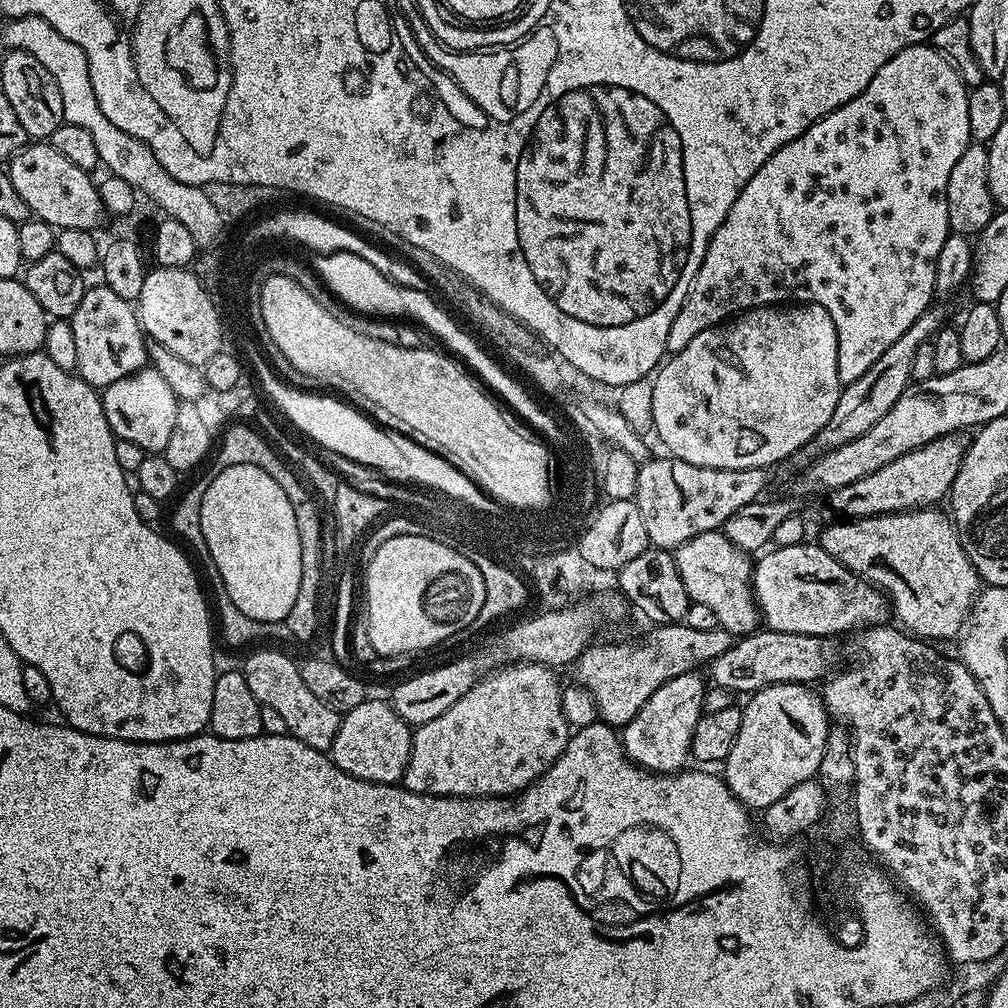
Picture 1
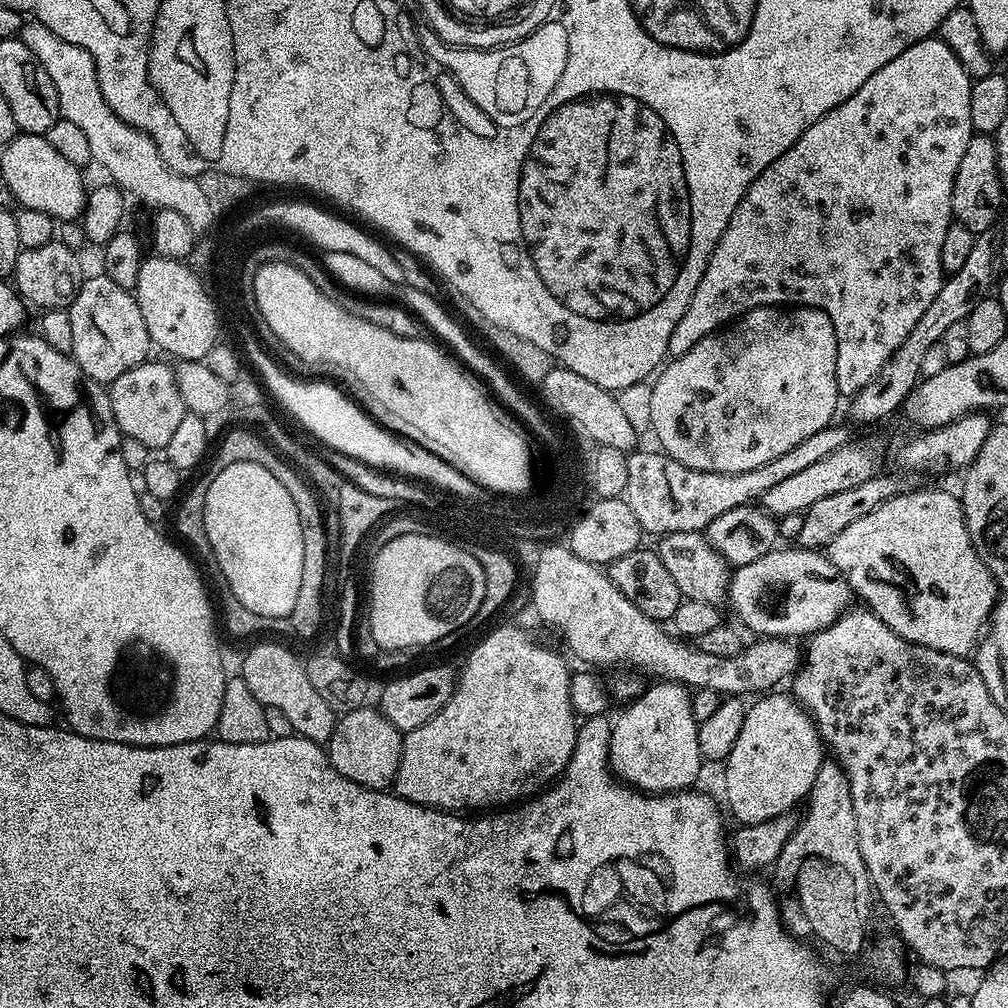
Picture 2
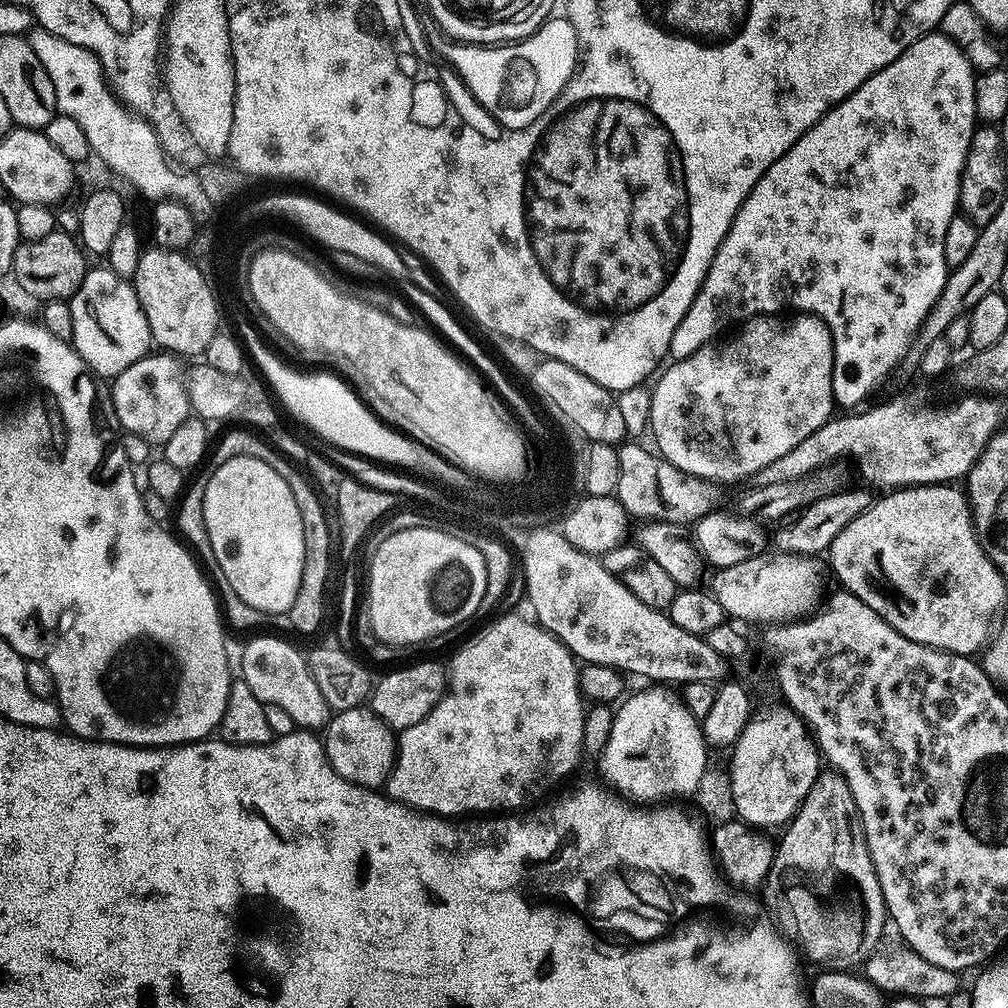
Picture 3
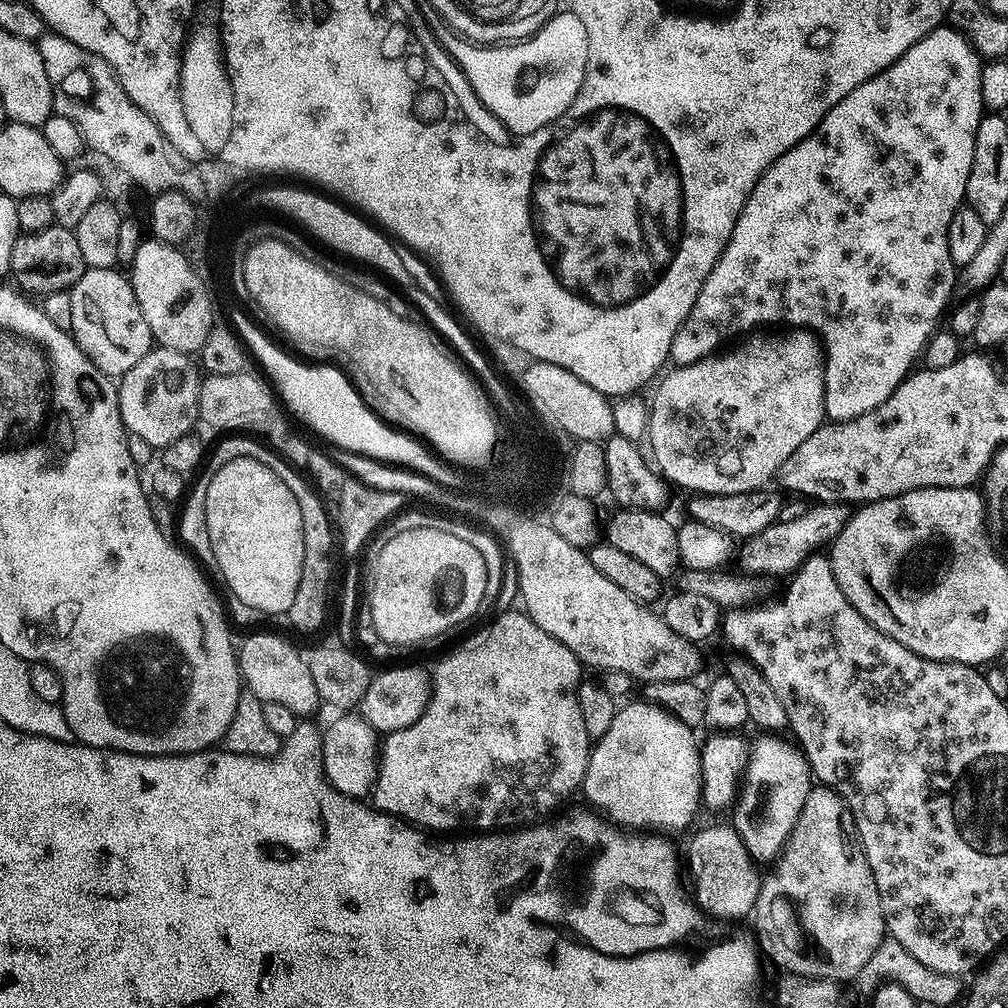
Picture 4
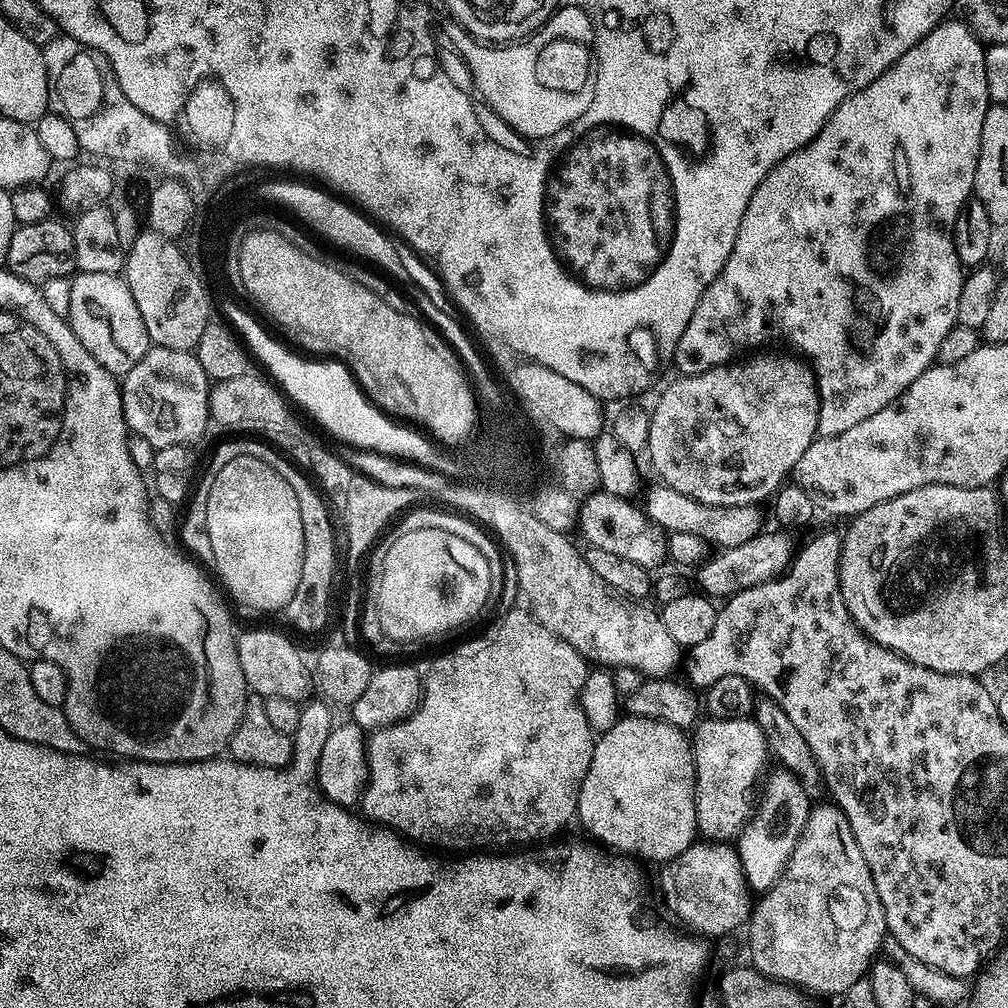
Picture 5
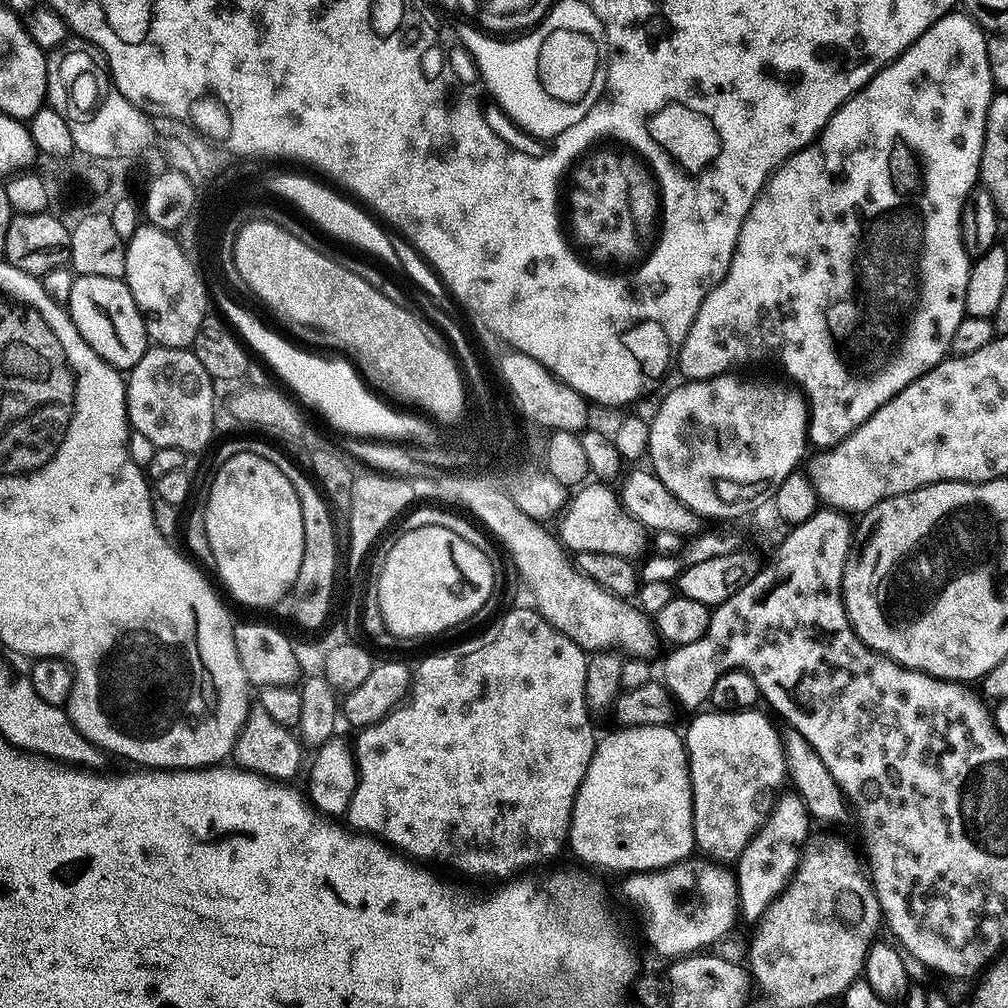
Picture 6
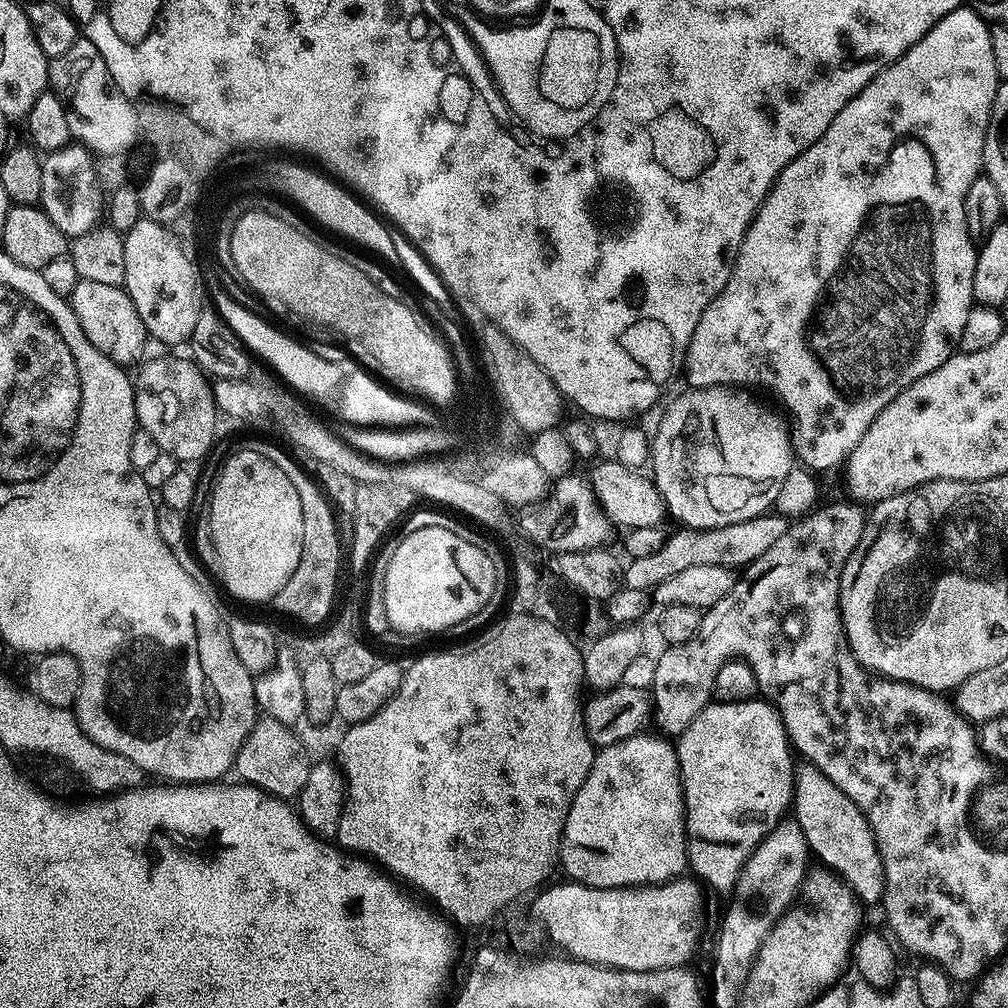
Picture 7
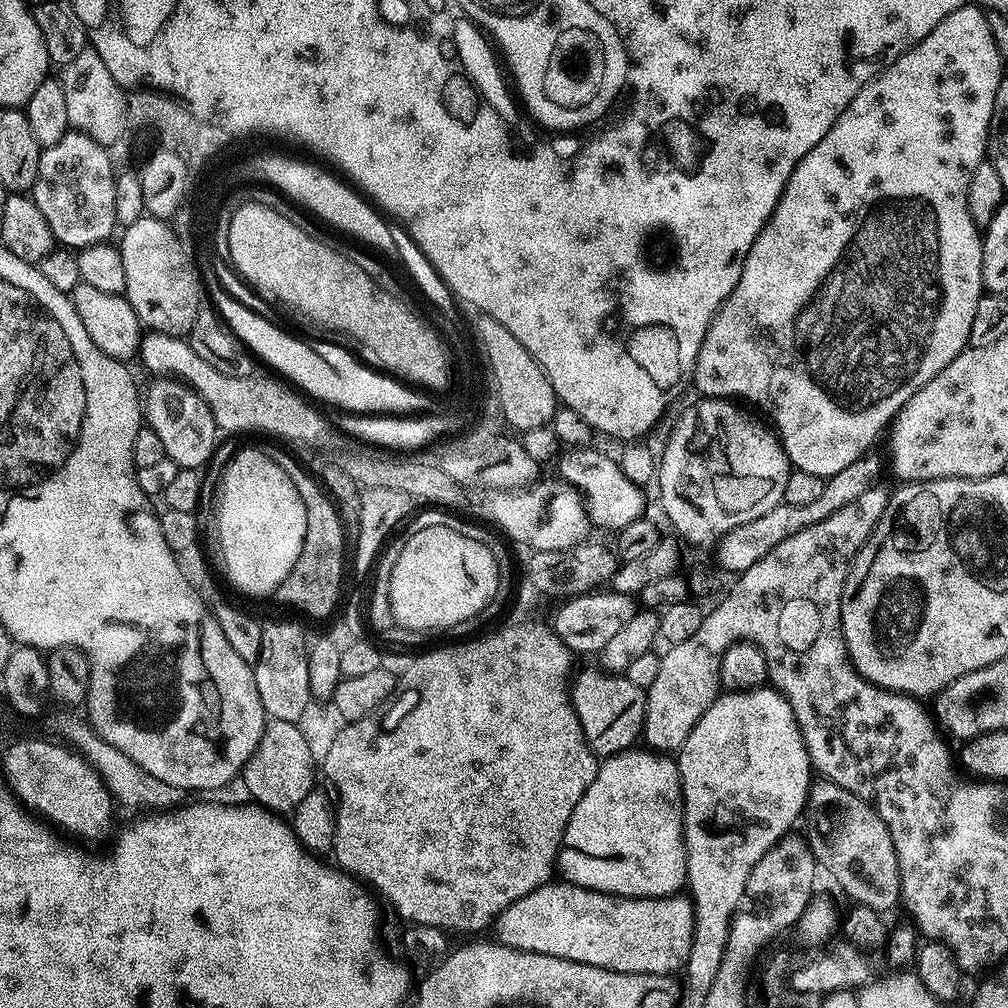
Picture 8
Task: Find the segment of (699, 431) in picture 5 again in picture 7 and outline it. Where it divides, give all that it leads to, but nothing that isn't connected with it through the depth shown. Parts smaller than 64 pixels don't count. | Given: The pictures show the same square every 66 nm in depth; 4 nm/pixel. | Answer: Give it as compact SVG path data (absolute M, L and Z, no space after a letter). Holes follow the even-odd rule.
M692 388L687 390L672 405L668 408L668 413L664 416L664 421L660 424L660 429L656 432L656 438L651 441L651 457L650 457L650 469L651 475L654 477L654 482L662 482L662 474L664 474L664 466L668 464L668 442L670 442L670 436L680 430L684 426L684 418L694 418L694 426L702 426L698 422L698 418L714 418L720 432L724 432L724 446L730 448L730 452L742 452L744 460L742 460L742 476L748 476L748 478L760 478L760 480L768 480L768 478L774 478L774 482L768 486L762 486L762 492L764 488L768 488L768 492L763 494L763 500L771 502L775 505L778 498L778 490L782 486L782 482L786 478L786 474L790 474L790 470L794 466L794 453L792 451L792 441L790 439L790 432L787 427L784 428L780 425L780 420L772 412L767 412L762 405L756 400L751 400L751 395L745 394L740 390L733 390L731 388Z

